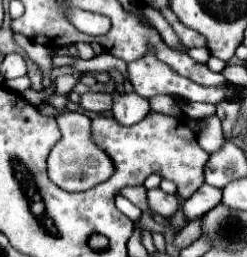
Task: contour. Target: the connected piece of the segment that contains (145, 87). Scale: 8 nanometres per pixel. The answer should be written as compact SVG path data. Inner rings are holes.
M150 54L136 62L130 62L128 74L134 90L144 98L156 94L178 94L180 98L188 98L192 102L210 104L218 104L220 100L226 98L226 88L206 88L188 78L182 78L180 74L176 74Z

